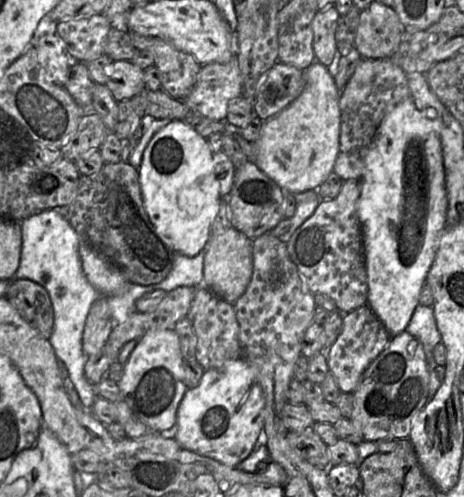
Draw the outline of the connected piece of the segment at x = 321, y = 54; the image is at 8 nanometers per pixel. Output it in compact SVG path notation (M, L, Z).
M335 6L319 10L312 21L315 61L329 67L337 52L335 33L340 15Z

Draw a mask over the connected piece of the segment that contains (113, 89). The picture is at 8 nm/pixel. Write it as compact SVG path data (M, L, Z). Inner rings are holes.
M131 60L113 61L105 86L117 102L130 99L146 89L144 71Z

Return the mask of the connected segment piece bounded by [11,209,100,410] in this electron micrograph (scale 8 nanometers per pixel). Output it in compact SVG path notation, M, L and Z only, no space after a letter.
M48 209L34 214L21 221L20 225L22 232L20 263L11 280L29 279L43 286L48 292L54 311L54 326L49 341L57 358L67 367L68 378L74 384L83 406L92 410L92 405L97 397L97 390L96 386L87 380L84 373L88 356L83 351L82 337L89 310L100 293L90 284L82 269L79 256L79 246L82 242L82 237L71 226L62 212L56 209Z

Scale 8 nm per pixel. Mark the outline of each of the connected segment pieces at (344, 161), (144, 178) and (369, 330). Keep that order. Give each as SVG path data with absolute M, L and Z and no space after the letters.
M362 58L340 92L340 140L333 172L343 181L361 180L365 157L383 118L400 102L410 97L407 74L389 58Z
M171 121L153 136L138 169L144 207L157 234L176 253L189 257L201 252L211 239L210 229L222 199L213 154L208 141L193 128L182 121Z
M368 304L344 314L339 336L325 351L329 372L342 393L353 393L356 390L362 374L387 347L390 338L390 333Z

